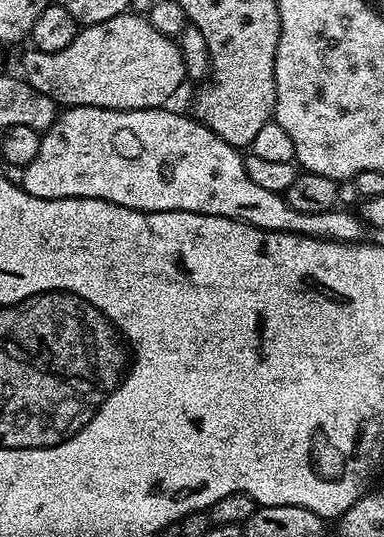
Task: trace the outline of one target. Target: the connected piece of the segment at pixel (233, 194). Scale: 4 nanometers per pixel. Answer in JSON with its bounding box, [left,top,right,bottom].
[21,107,367,243]

